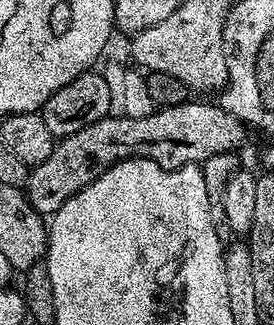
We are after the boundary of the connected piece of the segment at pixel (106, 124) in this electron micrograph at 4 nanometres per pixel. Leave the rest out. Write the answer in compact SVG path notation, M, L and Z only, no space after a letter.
M194 100L176 106L155 108L151 115L144 117L131 119L126 116L121 118L108 116L97 120L97 124L89 124L89 128L81 128L81 132L73 132L58 139L53 152L49 152L49 157L28 173L25 193L38 214L50 216L58 212L61 204L65 204L65 200L69 200L77 192L81 192L81 188L85 188L109 168L113 168L113 164L130 158L151 158L166 170L176 170L178 166L188 164L202 164L223 156L219 154L227 154L230 150L237 149L243 142L243 131L245 131L244 124L224 111L219 104L209 106L205 102L194 102Z

